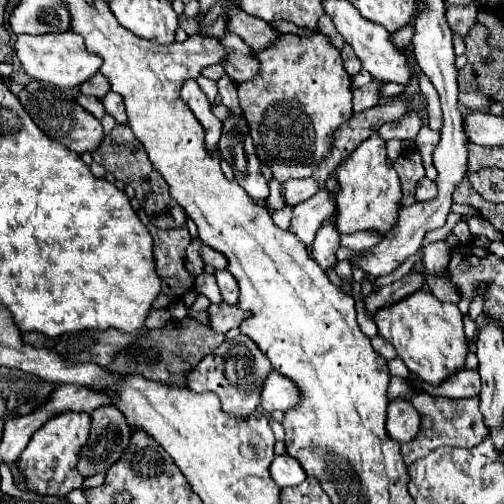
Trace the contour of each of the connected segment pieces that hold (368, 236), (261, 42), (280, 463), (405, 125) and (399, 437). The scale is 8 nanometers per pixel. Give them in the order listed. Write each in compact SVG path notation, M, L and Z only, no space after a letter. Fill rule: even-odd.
M354 233L354 235L342 235L340 245L350 249L372 249L382 239L384 237L378 237L378 233Z
M232 5L226 7L226 25L232 33L240 35L252 49L266 49L278 37L278 31L274 31L266 21L250 17L248 13Z
M286 453L274 457L274 461L270 463L270 477L276 481L278 487L294 487L306 479L306 473L298 465L298 461L294 461L294 457Z
M410 111L406 113L406 117L402 121L392 121L390 125L382 125L382 129L378 129L380 137L384 141L390 139L402 139L402 141L414 141L418 131L422 127L422 117L418 111Z
M406 399L392 401L388 405L388 419L386 419L386 433L396 443L404 445L412 441L420 431L420 415Z

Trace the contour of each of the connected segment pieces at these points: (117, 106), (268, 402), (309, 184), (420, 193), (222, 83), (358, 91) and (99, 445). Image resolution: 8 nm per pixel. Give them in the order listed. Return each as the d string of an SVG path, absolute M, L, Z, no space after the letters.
M110 91L108 95L104 95L104 97L100 99L100 103L104 105L106 113L116 119L118 125L126 125L126 123L128 123L126 111L124 111L124 103L122 103L122 97L120 97L118 93L112 93L112 91Z
M270 373L270 377L266 377L264 385L262 385L262 397L260 397L260 409L264 413L272 413L276 409L280 411L288 411L298 403L298 389L296 385L278 375L278 373Z
M308 177L308 179L290 179L286 183L282 183L284 187L284 197L290 205L298 205L300 201L312 197L316 193L316 179Z
M422 179L418 181L418 187L416 187L416 201L428 201L428 199L434 199L436 197L436 183L430 181L430 179Z
M224 75L218 81L218 93L222 95L222 104L228 107L235 115L238 115L238 117L244 116L242 108L239 105L236 85L234 85L234 81L228 75Z
M370 81L368 85L364 87L352 87L352 93L354 93L354 99L352 99L352 109L354 113L362 113L374 105L378 105L378 101L382 99L380 97L380 89L382 89L382 81Z
M98 407L90 413L90 419L90 437L78 461L78 473L84 479L96 473L104 475L120 459L132 437L132 429L116 407Z

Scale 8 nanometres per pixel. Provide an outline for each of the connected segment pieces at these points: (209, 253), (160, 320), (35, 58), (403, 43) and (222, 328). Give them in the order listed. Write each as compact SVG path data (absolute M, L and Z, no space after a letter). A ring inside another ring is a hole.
M202 245L200 247L200 255L202 255L202 261L206 265L212 265L214 269L226 269L226 257L222 257L222 253L218 253L218 251Z
M152 309L148 313L148 319L146 319L146 329L160 329L162 325L166 325L171 320L170 313L166 309Z
M58 33L58 35L18 35L16 39L16 57L22 63L22 69L32 79L52 83L58 87L78 87L80 83L88 81L102 65L102 57L88 53L82 37L76 33Z
M414 17L410 21L410 25L404 25L402 29L398 29L398 33L390 35L390 41L394 41L394 45L398 45L398 49L406 51L406 47L412 43L414 37Z
M228 303L210 305L208 307L208 327L218 331L218 333L228 333L230 329L240 327L240 323L246 315L248 313L244 313L236 305L228 305Z

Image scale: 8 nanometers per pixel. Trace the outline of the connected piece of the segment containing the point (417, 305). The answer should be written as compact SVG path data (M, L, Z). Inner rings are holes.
M418 289L410 293L410 297L378 309L372 319L378 327L378 335L392 343L406 367L428 385L440 385L446 377L464 367L468 345L462 313L454 303L440 301L430 291Z

